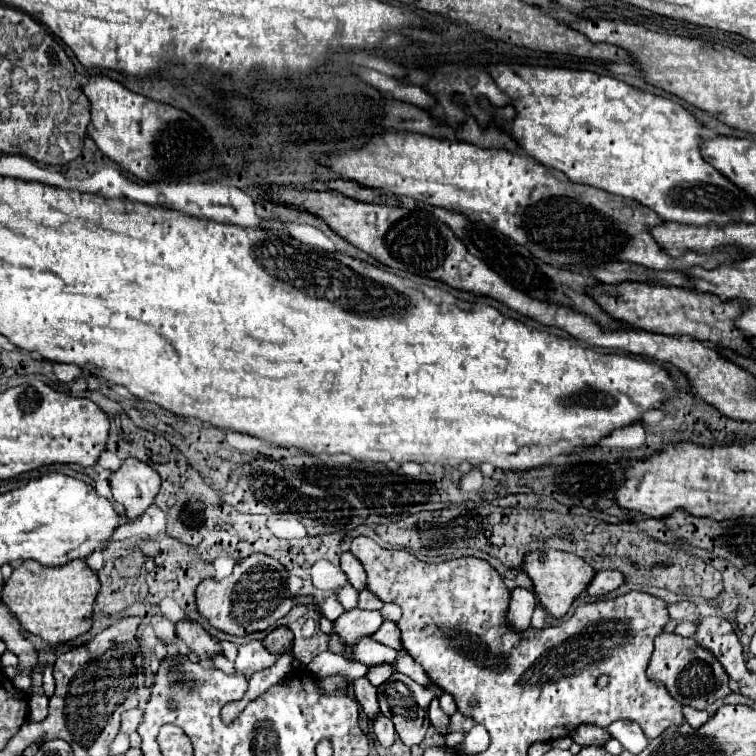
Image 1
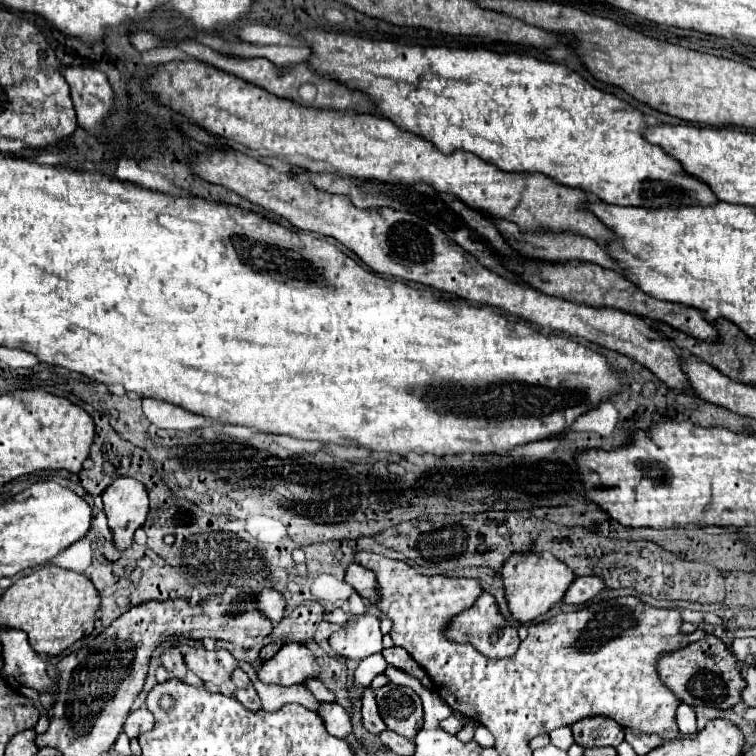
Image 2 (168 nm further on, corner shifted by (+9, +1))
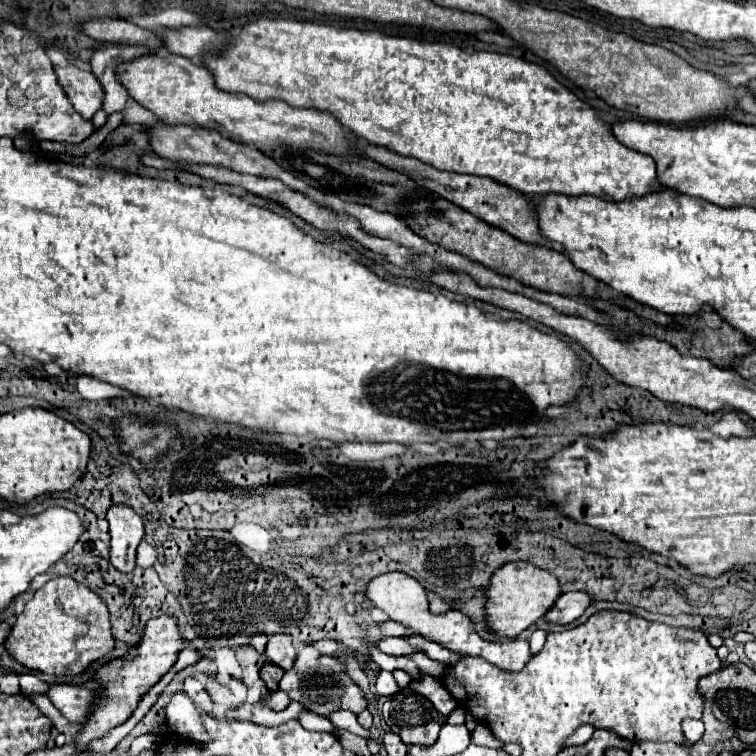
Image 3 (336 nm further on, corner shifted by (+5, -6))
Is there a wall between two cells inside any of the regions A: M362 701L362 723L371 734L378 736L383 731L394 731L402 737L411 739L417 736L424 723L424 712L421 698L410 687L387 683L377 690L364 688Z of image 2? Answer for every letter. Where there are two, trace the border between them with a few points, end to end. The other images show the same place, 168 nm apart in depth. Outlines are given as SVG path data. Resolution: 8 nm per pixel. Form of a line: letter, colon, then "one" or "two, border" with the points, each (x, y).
A: two, border (374, 690), (373, 695), (379, 716), (388, 729)

